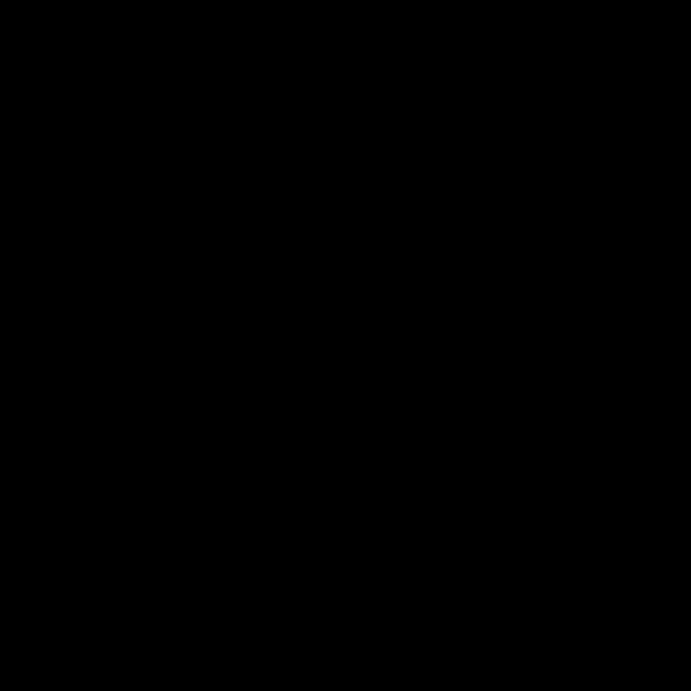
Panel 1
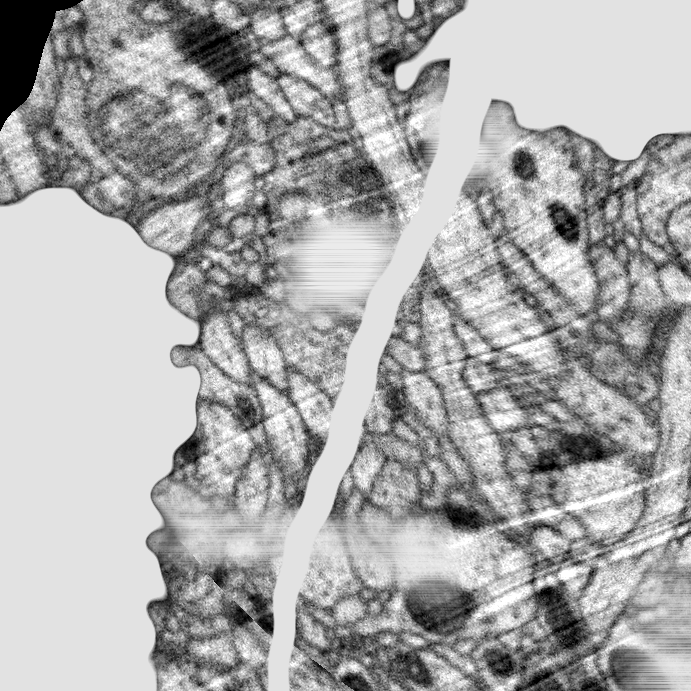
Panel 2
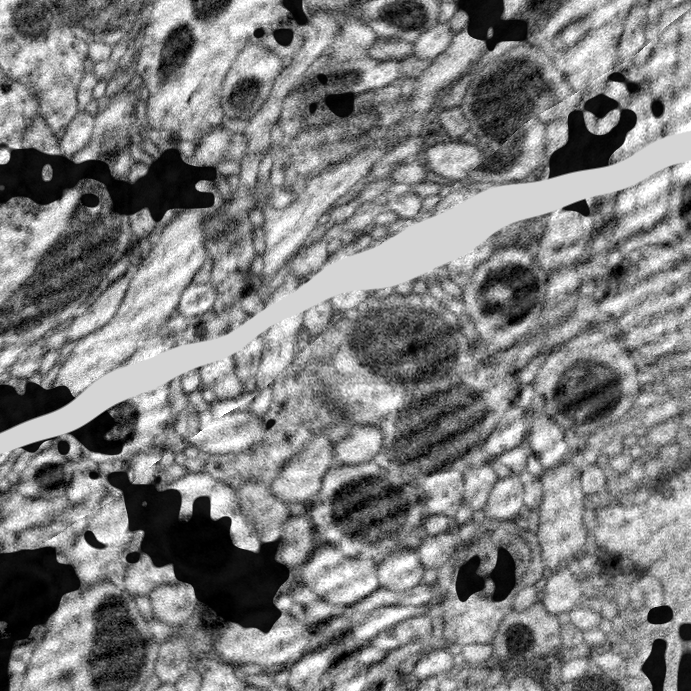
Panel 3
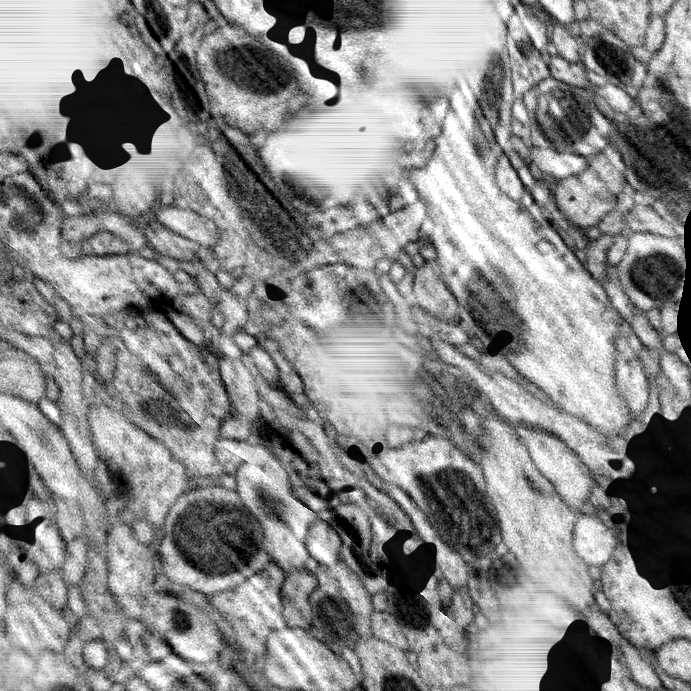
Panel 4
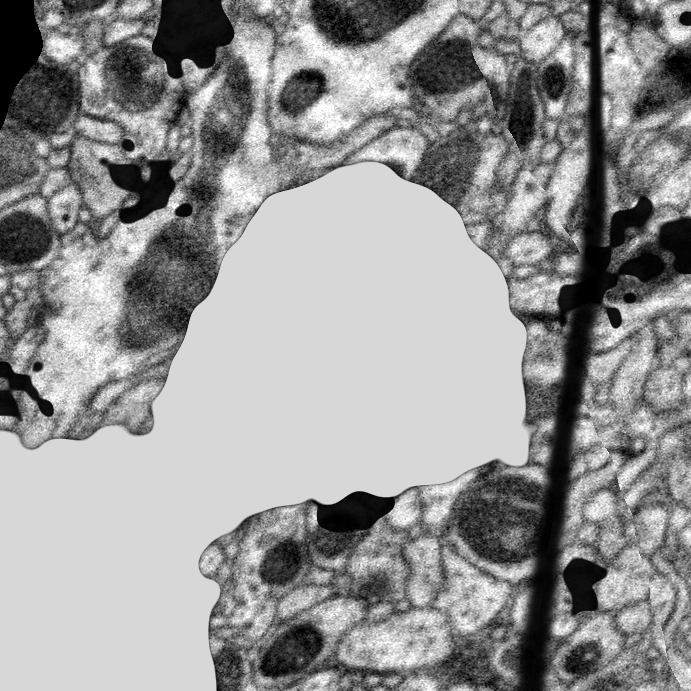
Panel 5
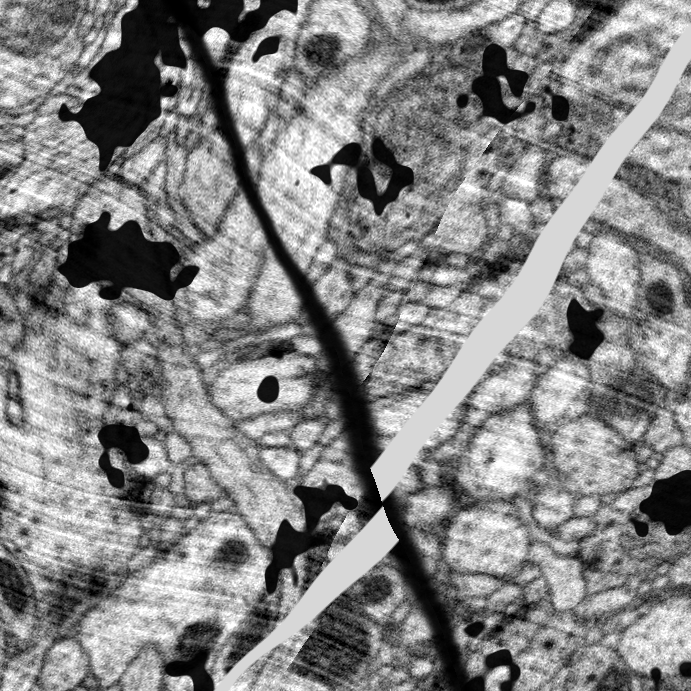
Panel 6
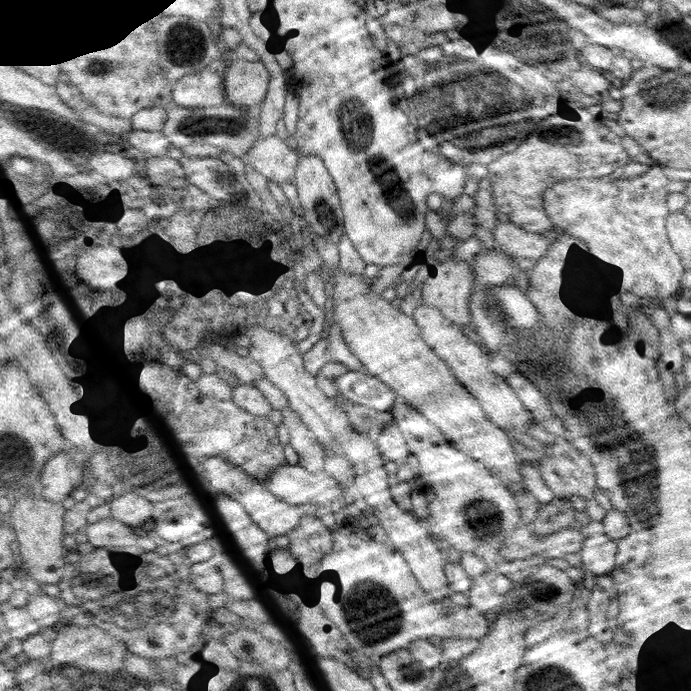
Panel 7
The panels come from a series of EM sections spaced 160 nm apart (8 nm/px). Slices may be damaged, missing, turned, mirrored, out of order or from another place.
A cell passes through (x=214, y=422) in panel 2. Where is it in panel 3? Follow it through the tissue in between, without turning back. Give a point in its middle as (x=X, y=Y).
(x=442, y=493)

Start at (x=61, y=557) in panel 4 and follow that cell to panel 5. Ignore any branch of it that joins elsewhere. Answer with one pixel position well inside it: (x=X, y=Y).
(x=646, y=526)

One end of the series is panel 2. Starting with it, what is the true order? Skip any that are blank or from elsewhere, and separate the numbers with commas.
2, 6, 7, 3, 5, 4

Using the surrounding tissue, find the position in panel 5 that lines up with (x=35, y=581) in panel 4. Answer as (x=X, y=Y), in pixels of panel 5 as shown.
(x=624, y=553)

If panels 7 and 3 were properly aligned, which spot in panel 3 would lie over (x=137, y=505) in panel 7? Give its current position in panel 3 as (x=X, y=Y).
(x=478, y=468)

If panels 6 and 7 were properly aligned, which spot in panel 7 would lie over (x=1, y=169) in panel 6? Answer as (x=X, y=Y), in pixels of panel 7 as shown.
(x=680, y=229)

